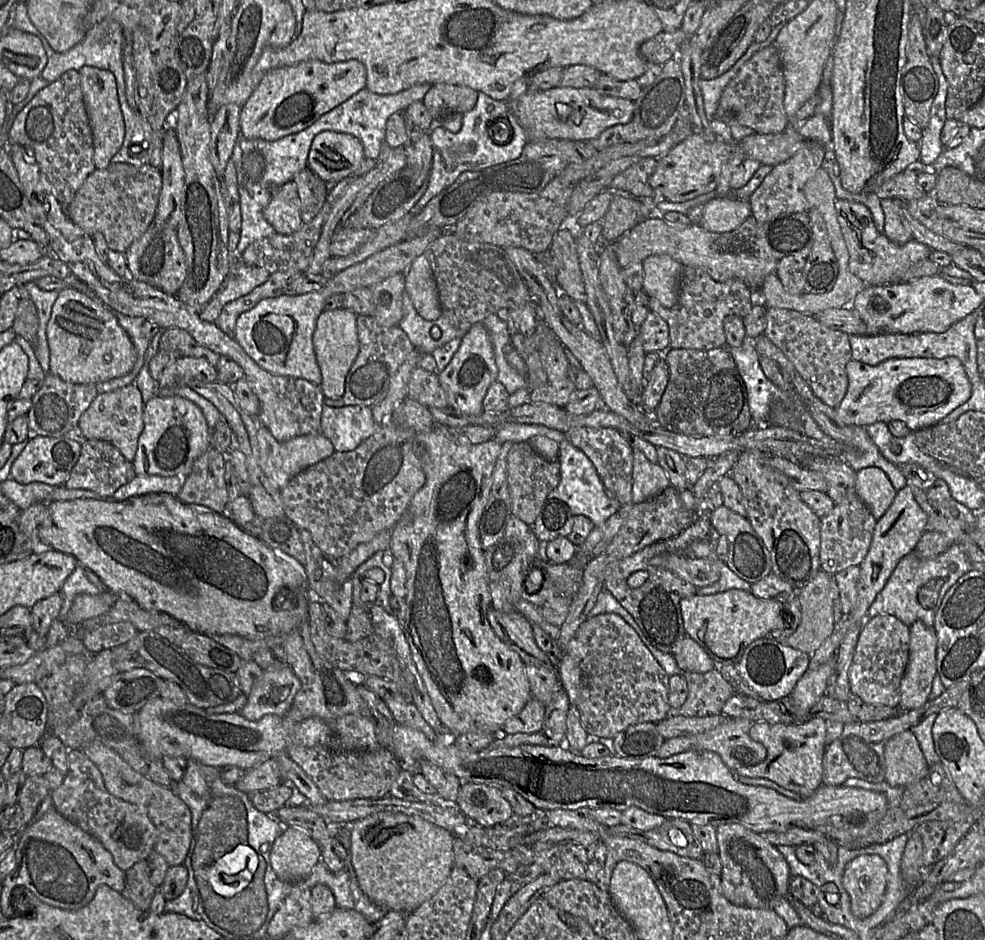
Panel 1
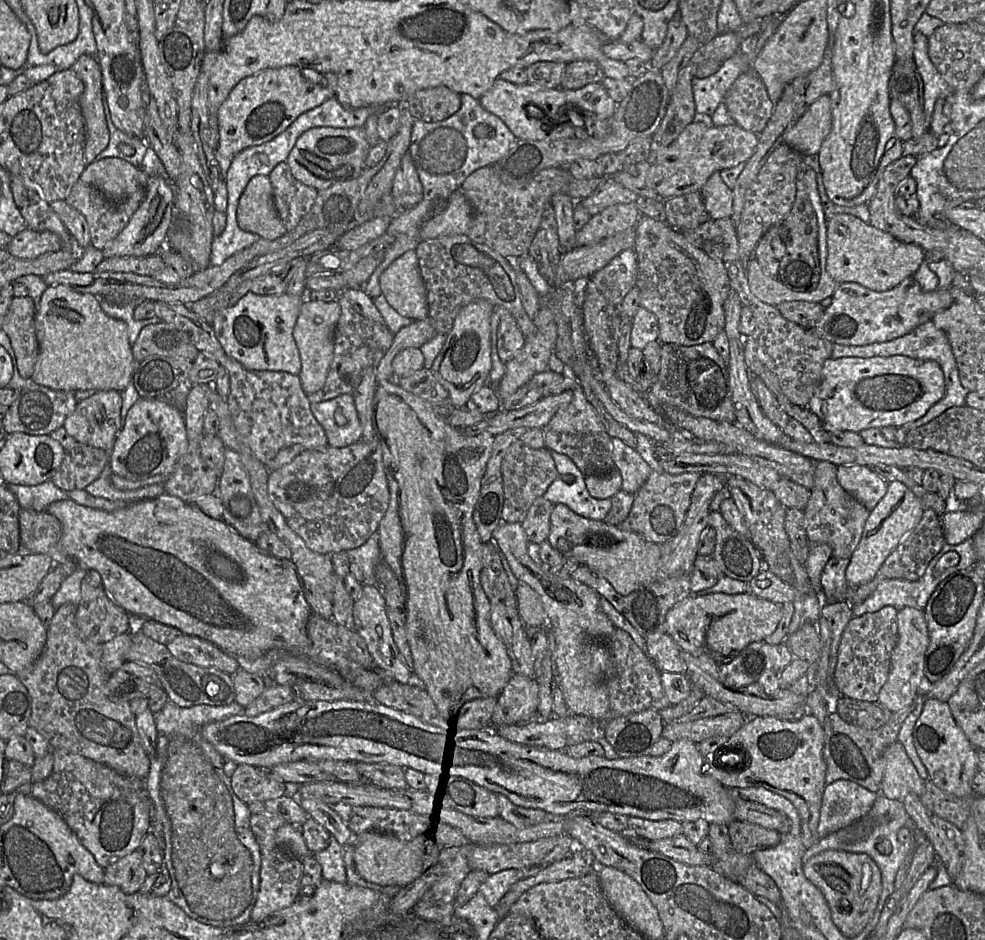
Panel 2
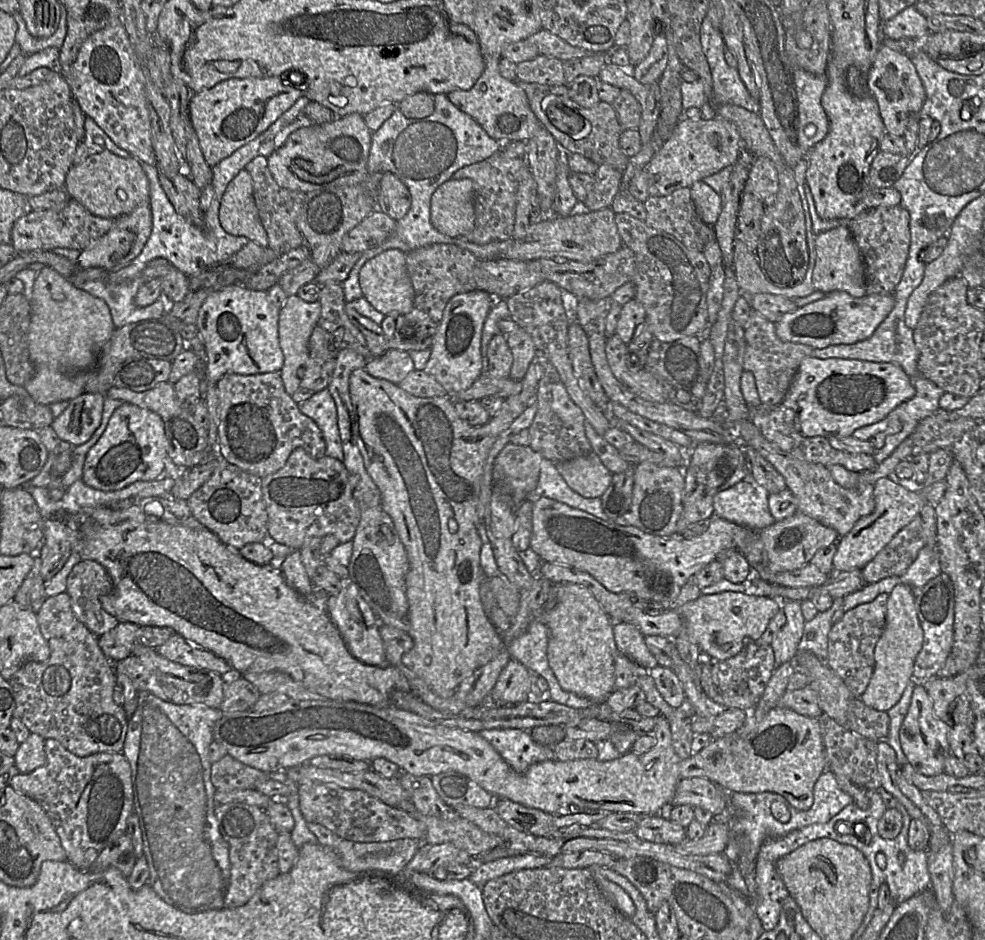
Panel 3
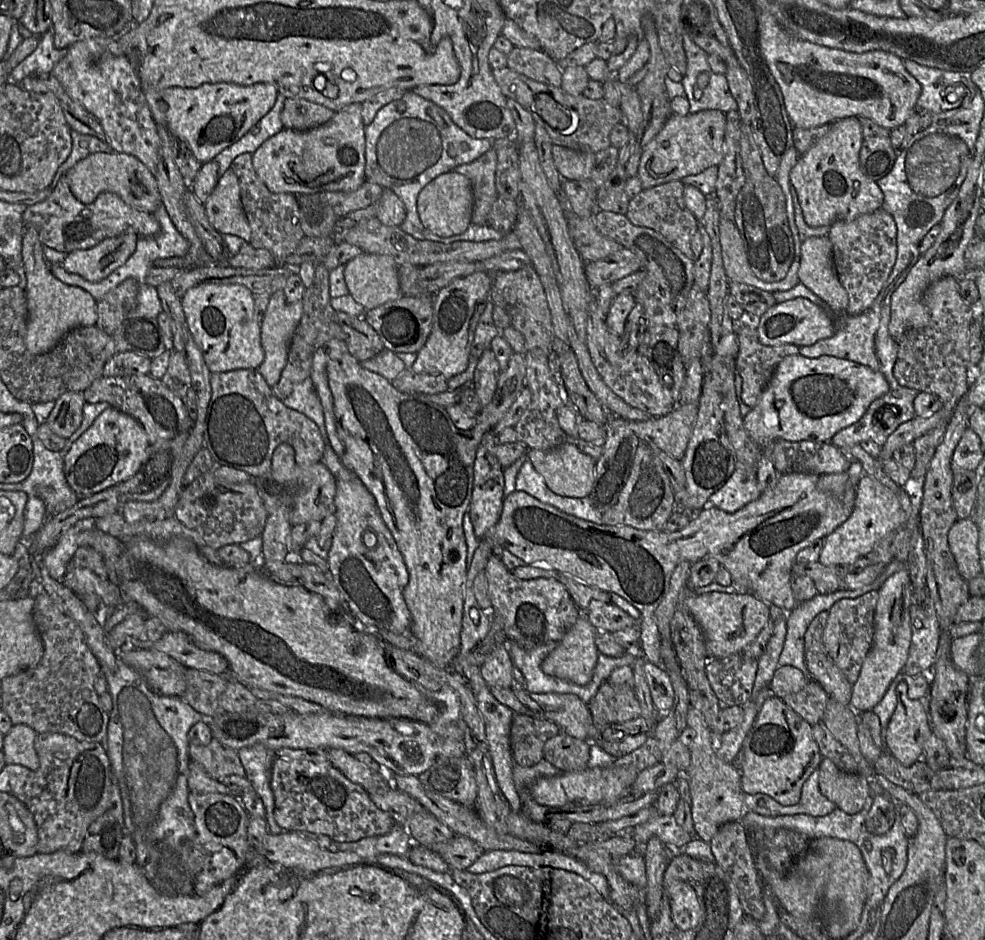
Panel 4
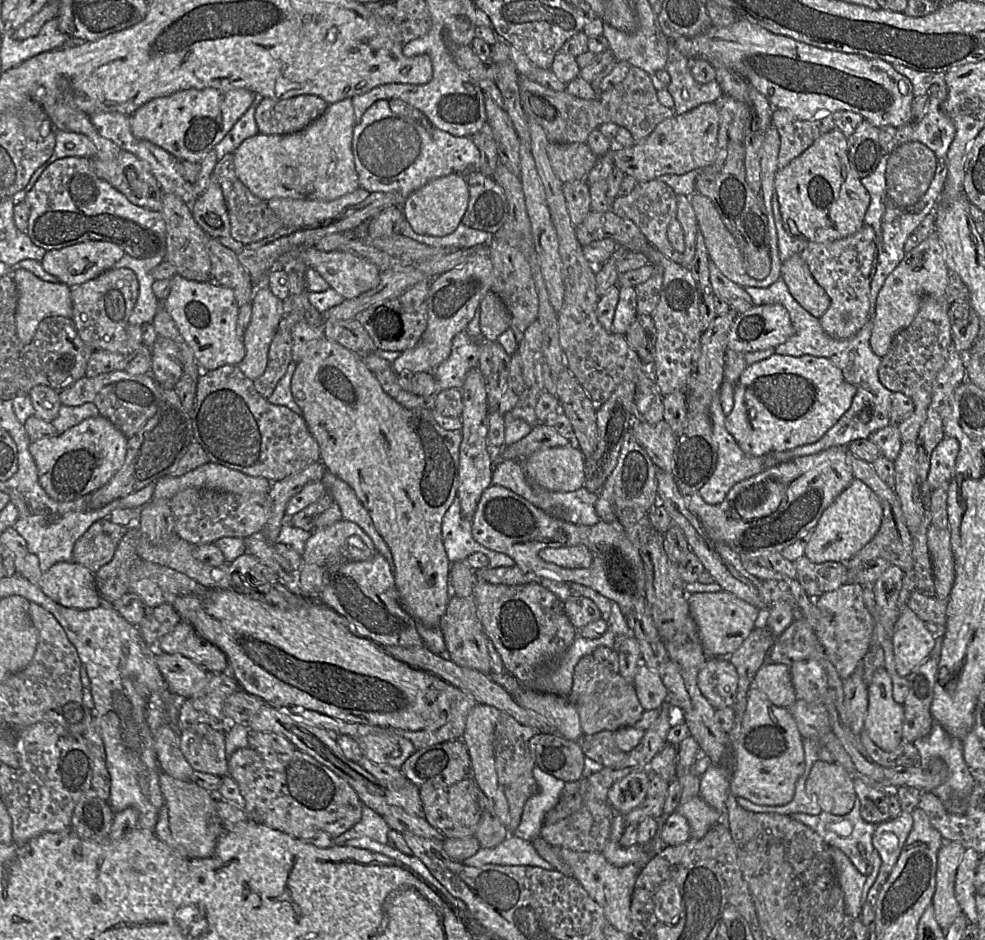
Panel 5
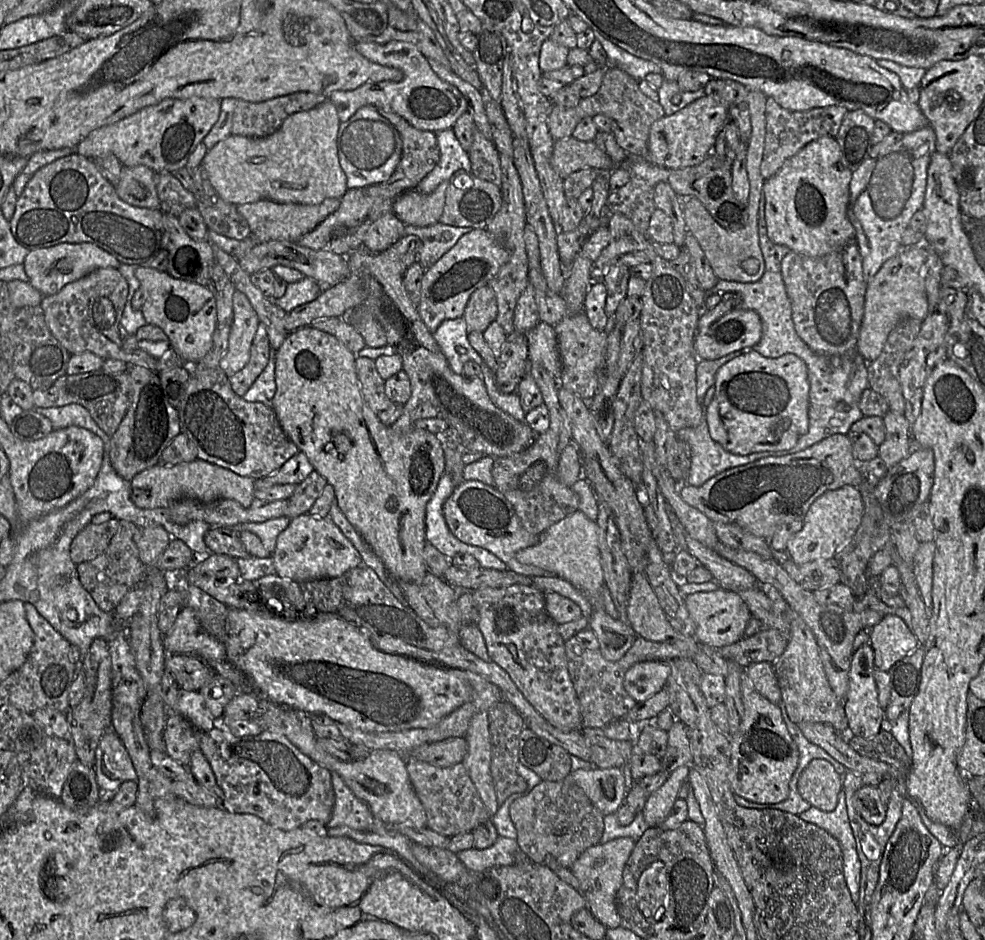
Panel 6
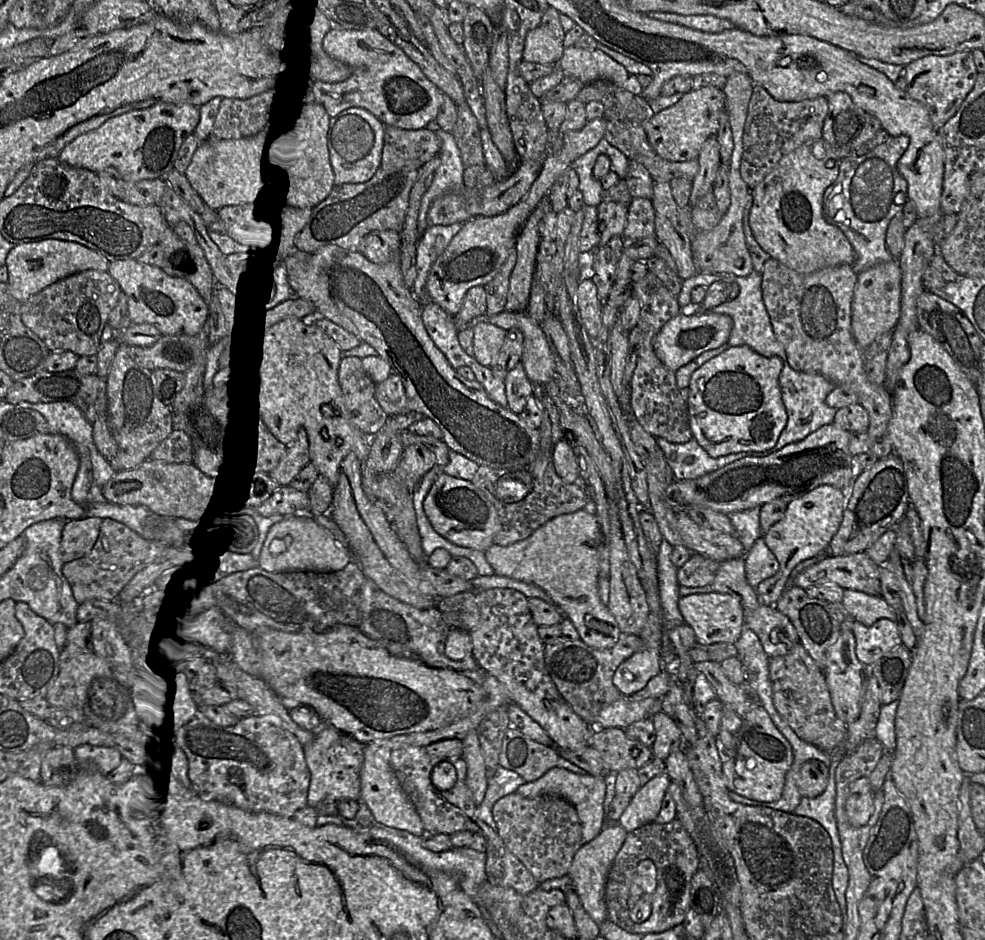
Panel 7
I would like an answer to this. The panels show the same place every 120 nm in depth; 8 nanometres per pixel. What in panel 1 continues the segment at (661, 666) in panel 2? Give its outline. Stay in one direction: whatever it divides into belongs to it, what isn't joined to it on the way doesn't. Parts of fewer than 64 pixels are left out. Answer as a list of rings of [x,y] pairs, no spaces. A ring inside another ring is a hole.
[[[688,636],[677,645],[673,657],[684,673],[705,673],[717,669],[703,648]]]

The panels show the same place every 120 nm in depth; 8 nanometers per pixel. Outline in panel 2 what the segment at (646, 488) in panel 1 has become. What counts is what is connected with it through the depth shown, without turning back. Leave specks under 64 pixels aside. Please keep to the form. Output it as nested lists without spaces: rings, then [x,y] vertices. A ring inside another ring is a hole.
[[[612,439],[611,451],[615,468],[622,477],[620,490],[635,494],[654,470],[635,449],[621,439]]]

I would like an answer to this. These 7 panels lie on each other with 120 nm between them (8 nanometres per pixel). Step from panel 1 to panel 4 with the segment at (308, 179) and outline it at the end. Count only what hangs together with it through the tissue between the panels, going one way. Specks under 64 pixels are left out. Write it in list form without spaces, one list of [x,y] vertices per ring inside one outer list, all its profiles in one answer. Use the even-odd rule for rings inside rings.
[[[252,154],[238,155],[231,163],[238,178],[243,211],[251,228],[249,244],[255,248],[269,250],[275,264],[282,266],[288,256],[294,253],[304,236],[300,224],[300,205],[293,194],[273,193],[257,175],[252,162]]]

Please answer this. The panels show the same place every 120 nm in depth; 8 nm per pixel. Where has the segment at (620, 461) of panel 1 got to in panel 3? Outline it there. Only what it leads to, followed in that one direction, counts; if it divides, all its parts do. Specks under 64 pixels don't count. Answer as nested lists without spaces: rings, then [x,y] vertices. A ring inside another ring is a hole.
[[[538,356],[535,360],[541,367],[541,378],[537,387],[538,410],[528,428],[531,448],[554,462],[569,461],[592,453],[592,446],[585,432],[586,418],[583,411],[569,396],[553,364]]]

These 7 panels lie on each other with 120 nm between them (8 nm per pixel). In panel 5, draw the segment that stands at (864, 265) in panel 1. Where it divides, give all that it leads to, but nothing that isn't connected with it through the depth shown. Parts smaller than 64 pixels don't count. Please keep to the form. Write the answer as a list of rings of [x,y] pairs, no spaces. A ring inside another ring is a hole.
[[[799,253],[783,263],[781,277],[793,298],[813,316],[820,318],[829,308],[828,294],[816,282]]]

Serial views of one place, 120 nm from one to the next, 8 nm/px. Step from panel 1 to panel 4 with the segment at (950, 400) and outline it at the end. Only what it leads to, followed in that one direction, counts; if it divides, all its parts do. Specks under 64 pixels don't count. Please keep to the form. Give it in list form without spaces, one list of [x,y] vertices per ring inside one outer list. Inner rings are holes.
[[[790,355],[779,362],[757,404],[743,417],[744,427],[761,448],[779,438],[793,442],[830,442],[838,431],[860,420],[870,404],[889,389],[885,376],[868,366],[827,355],[818,358]]]

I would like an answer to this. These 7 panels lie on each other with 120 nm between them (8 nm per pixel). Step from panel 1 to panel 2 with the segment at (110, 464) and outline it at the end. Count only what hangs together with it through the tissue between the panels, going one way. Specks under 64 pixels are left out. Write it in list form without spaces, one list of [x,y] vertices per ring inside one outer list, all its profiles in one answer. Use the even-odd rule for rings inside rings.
[[[82,443],[66,452],[51,481],[65,491],[82,490],[97,479],[110,479],[110,452]]]

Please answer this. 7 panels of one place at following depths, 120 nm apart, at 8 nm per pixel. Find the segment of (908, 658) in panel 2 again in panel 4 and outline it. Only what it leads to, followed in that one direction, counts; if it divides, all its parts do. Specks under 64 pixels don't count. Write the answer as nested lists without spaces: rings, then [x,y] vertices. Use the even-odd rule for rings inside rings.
[[[908,569],[891,575],[878,590],[873,644],[863,662],[859,678],[852,685],[850,705],[857,713],[872,711],[884,698],[896,677],[903,672],[912,639],[910,604],[913,593]]]

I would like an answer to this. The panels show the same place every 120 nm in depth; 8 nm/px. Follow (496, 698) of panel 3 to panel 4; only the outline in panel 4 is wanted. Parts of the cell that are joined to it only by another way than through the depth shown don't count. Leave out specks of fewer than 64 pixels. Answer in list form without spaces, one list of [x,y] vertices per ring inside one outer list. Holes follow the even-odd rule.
[[[498,644],[480,667],[480,675],[488,687],[513,688],[515,665],[504,644]]]

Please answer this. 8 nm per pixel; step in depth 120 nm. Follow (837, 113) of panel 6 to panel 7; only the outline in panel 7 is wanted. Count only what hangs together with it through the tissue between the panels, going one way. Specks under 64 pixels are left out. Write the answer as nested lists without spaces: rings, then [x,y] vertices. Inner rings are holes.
[[[754,85],[742,138],[743,154],[740,174],[752,189],[775,167],[780,159],[809,140],[822,138],[828,102],[820,97],[800,102],[780,102],[762,86]]]

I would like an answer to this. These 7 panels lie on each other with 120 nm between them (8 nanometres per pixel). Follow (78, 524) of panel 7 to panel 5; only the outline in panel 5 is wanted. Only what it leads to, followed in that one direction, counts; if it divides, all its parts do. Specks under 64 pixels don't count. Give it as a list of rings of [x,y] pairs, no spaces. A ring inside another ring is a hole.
[[[107,518],[93,523],[75,542],[72,560],[95,573],[112,560],[126,528]]]

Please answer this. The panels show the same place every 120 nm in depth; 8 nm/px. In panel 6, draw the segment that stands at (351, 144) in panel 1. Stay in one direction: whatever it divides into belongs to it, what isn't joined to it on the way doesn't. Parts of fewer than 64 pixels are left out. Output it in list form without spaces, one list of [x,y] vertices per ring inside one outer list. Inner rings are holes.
[[[324,99],[314,108],[288,116],[281,126],[265,137],[230,135],[208,149],[201,168],[208,180],[226,202],[234,205],[270,200],[282,204],[315,205],[327,198],[340,199],[348,190],[346,175],[342,170],[337,153],[337,133],[340,119],[336,107]]]

